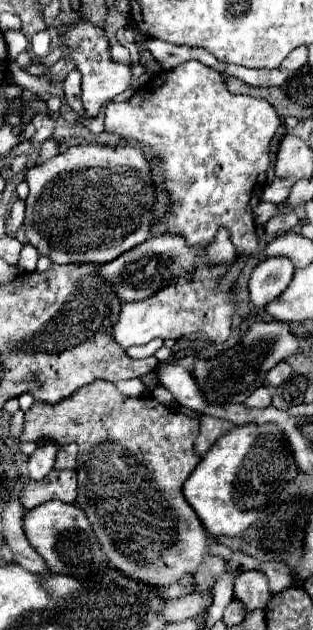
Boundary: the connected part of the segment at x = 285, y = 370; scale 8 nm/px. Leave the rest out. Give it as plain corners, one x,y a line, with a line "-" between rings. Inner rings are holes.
279,363
275,369
271,369
271,373
267,373
267,383
269,385
281,385
285,379
289,379
293,375
293,369
289,363

